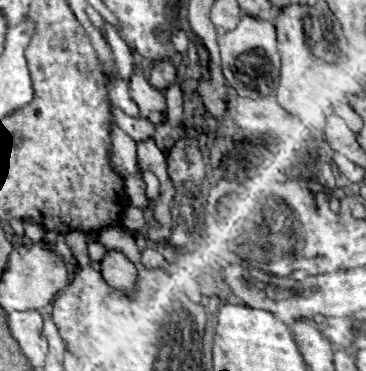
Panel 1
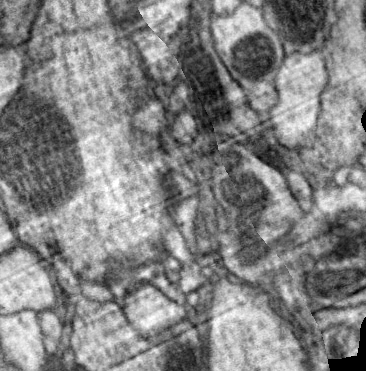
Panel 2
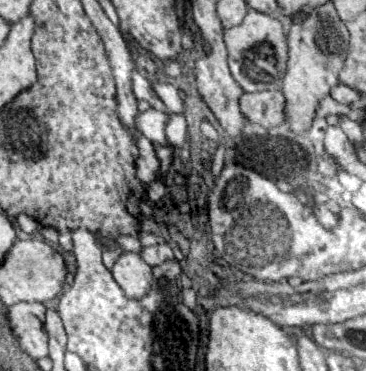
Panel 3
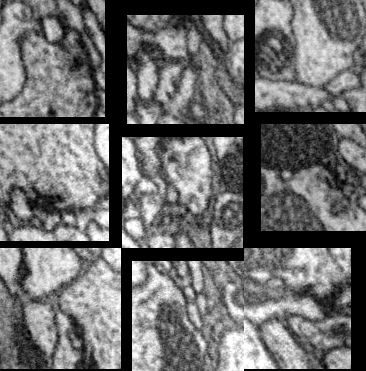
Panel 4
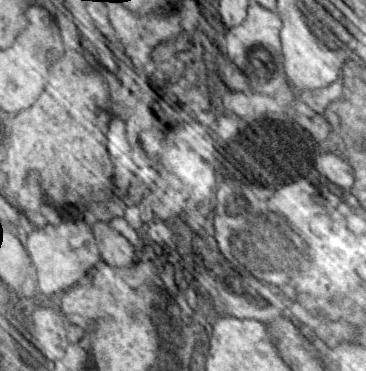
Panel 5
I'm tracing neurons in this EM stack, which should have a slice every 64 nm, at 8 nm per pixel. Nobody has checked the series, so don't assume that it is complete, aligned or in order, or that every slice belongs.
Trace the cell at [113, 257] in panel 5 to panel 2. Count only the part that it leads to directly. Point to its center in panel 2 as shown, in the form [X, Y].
[151, 313]

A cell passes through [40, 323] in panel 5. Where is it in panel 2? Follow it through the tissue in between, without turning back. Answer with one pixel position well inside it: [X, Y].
[21, 339]

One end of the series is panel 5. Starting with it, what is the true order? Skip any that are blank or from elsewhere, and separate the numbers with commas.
5, 4, 1, 3, 2

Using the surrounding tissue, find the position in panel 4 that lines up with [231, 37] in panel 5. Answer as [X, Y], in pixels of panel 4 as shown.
[235, 52]

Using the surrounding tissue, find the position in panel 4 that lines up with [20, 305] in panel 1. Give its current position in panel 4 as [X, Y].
[26, 295]

